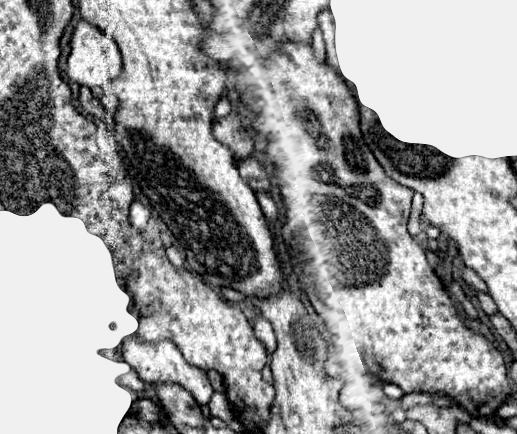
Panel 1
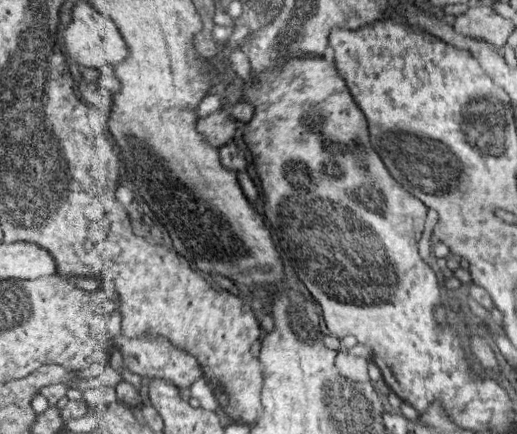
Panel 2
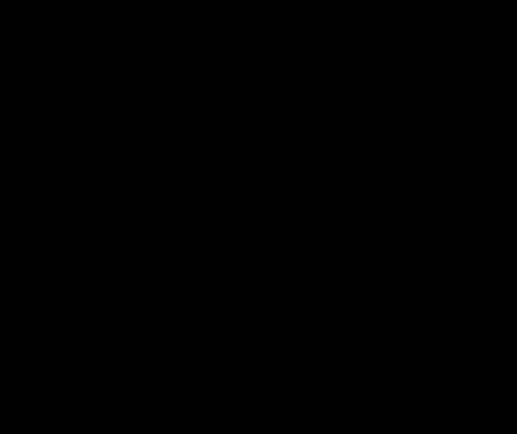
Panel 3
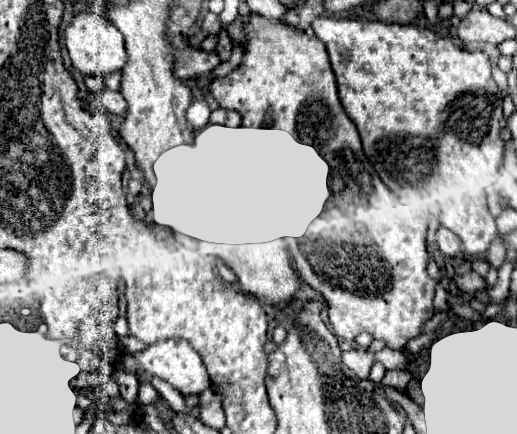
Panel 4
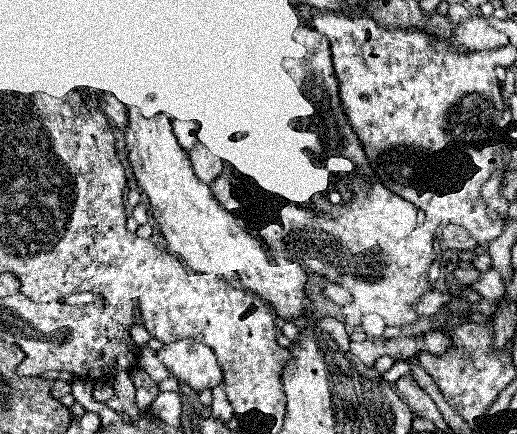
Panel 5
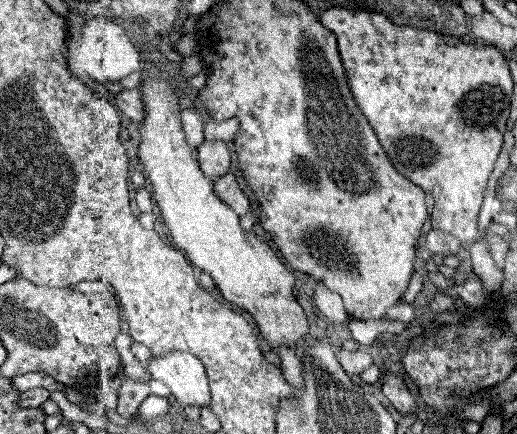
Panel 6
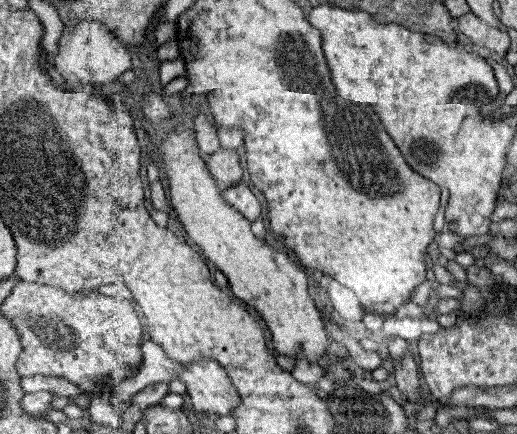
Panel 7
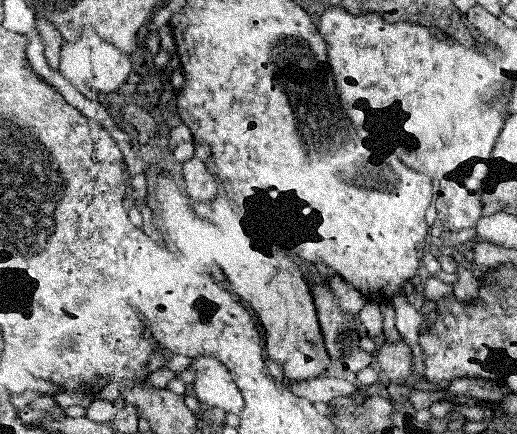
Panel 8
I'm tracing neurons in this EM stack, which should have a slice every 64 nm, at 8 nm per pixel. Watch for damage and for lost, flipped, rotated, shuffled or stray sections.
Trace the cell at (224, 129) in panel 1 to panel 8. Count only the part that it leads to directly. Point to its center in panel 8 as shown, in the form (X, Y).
(200, 186)

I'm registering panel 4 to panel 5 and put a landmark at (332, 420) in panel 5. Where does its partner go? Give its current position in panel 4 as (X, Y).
(325, 432)

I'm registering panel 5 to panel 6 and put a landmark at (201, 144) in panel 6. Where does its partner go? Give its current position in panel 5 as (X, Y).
(191, 156)

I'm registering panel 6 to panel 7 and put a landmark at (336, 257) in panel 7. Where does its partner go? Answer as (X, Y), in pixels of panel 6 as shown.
(322, 257)

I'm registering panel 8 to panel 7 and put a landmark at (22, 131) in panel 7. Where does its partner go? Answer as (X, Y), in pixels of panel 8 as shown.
(6, 130)

